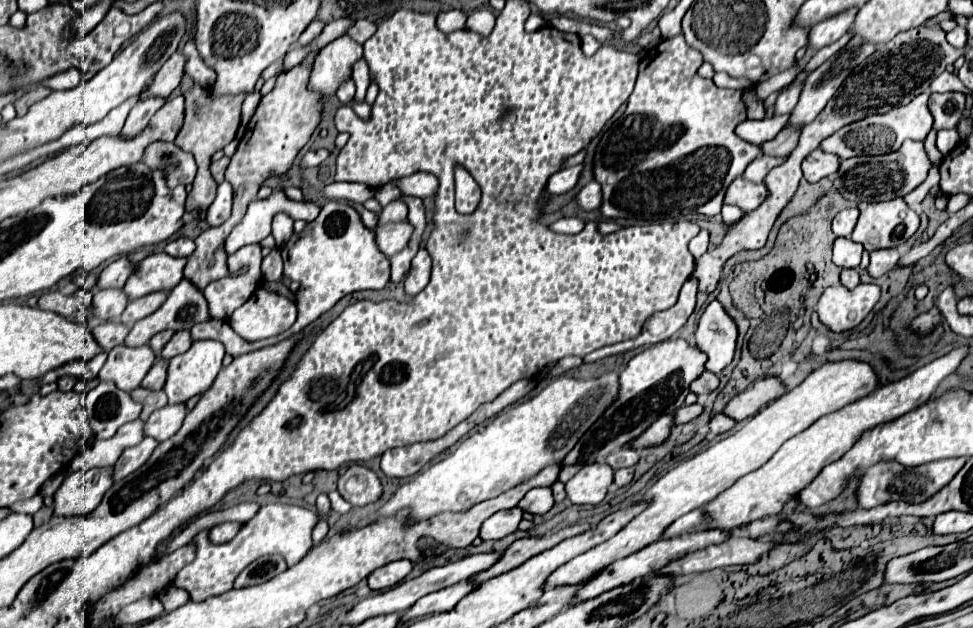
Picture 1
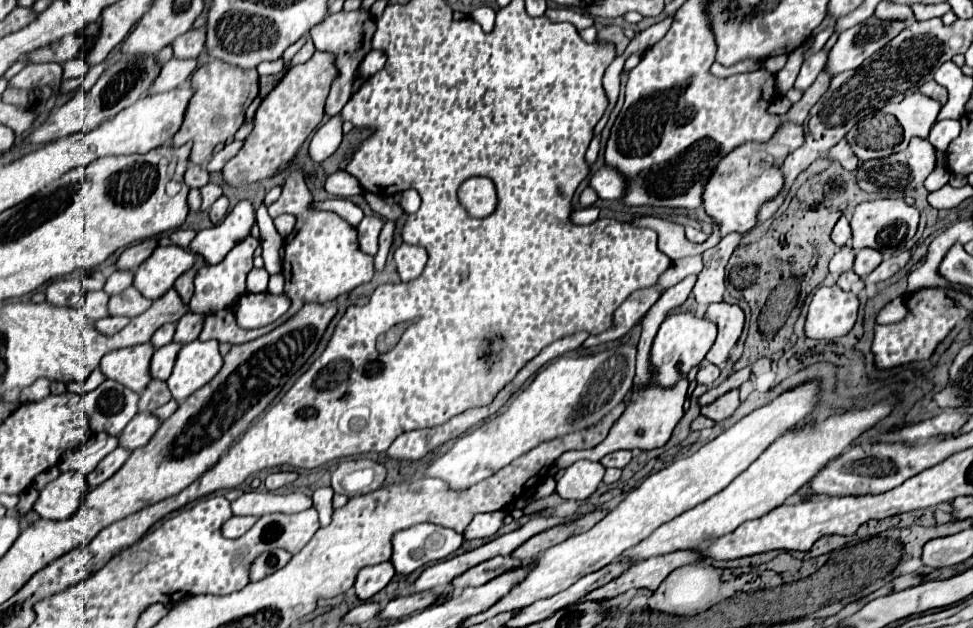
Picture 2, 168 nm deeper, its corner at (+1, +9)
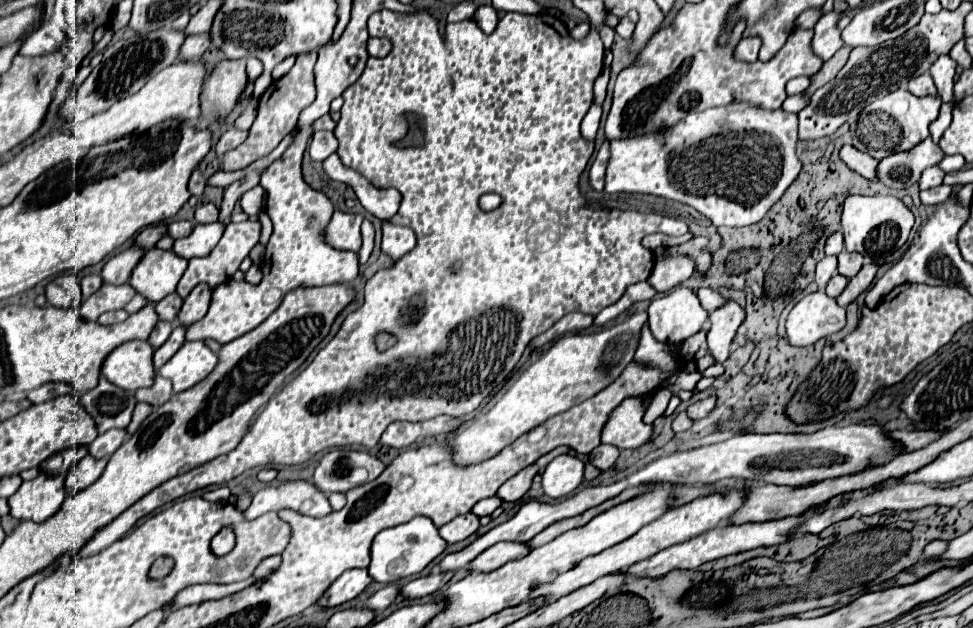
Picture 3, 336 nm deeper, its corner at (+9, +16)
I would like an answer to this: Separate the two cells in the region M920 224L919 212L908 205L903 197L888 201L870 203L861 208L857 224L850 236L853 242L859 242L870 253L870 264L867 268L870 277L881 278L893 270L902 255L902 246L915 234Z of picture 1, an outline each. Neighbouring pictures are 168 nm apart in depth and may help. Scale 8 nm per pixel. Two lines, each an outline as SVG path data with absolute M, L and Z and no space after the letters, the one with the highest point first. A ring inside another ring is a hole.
M903 197L888 201L870 203L861 208L857 224L850 236L853 242L859 242L867 252L881 248L902 248L907 240L915 234L920 224L919 212L908 205Z
M899 247L893 248L881 248L879 250L873 250L870 253L870 264L867 268L870 277L881 278L884 274L889 273L893 270L900 257L902 255L902 250Z

